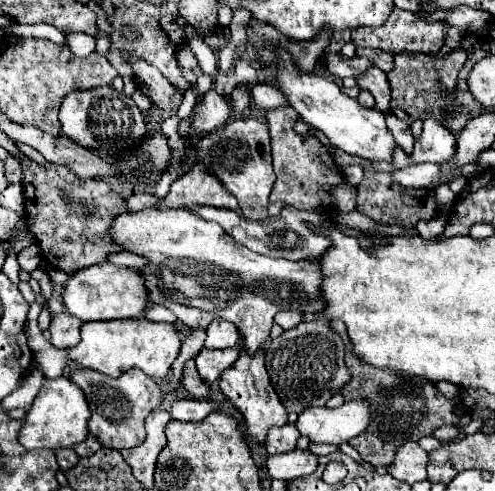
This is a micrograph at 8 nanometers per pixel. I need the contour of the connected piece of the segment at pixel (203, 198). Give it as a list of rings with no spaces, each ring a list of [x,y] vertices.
[[[193,166],[187,174],[173,182],[173,194],[167,194],[167,200],[173,196],[173,208],[193,208],[193,206],[215,206],[237,210],[237,200],[233,194],[223,190],[221,182],[213,178],[213,174],[205,174],[201,166]]]

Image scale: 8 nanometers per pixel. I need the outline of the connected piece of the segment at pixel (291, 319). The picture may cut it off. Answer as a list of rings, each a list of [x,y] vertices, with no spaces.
[[[277,312],[275,314],[275,322],[283,330],[287,330],[287,328],[293,328],[293,326],[297,326],[301,322],[301,314],[299,312]]]

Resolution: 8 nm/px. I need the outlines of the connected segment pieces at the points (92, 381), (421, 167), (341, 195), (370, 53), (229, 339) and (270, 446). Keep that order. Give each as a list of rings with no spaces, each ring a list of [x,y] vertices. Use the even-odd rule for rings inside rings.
[[[67,364],[69,378],[85,392],[85,398],[91,408],[91,420],[89,420],[89,432],[103,444],[115,450],[121,448],[133,448],[139,446],[145,440],[145,418],[163,402],[163,392],[157,386],[157,382],[143,374],[143,370],[127,370],[121,374],[121,378],[109,378],[93,370],[85,370],[83,366]]]
[[[425,162],[425,164],[411,164],[403,170],[393,172],[393,182],[401,188],[429,188],[433,180],[441,176],[439,164]]]
[[[347,182],[333,188],[331,196],[335,198],[335,208],[339,212],[353,212],[355,206],[357,206],[357,188],[347,184]]]
[[[357,50],[357,56],[365,56],[371,62],[375,62],[375,66],[379,66],[383,72],[389,72],[393,68],[393,56],[385,54],[381,50]]]
[[[213,320],[207,326],[207,338],[205,338],[205,348],[227,348],[227,346],[237,346],[239,332],[231,322],[225,320]]]
[[[285,424],[285,426],[273,426],[267,434],[265,440],[265,448],[269,454],[281,454],[281,452],[289,452],[295,448],[297,438],[299,438],[299,430],[293,424]]]

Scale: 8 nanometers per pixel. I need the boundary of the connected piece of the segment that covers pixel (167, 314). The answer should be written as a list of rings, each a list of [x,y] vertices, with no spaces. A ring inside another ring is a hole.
[[[151,304],[149,310],[145,312],[145,318],[155,320],[155,322],[169,322],[169,324],[175,324],[175,322],[177,322],[175,314],[173,314],[169,308],[159,306],[159,304]]]

